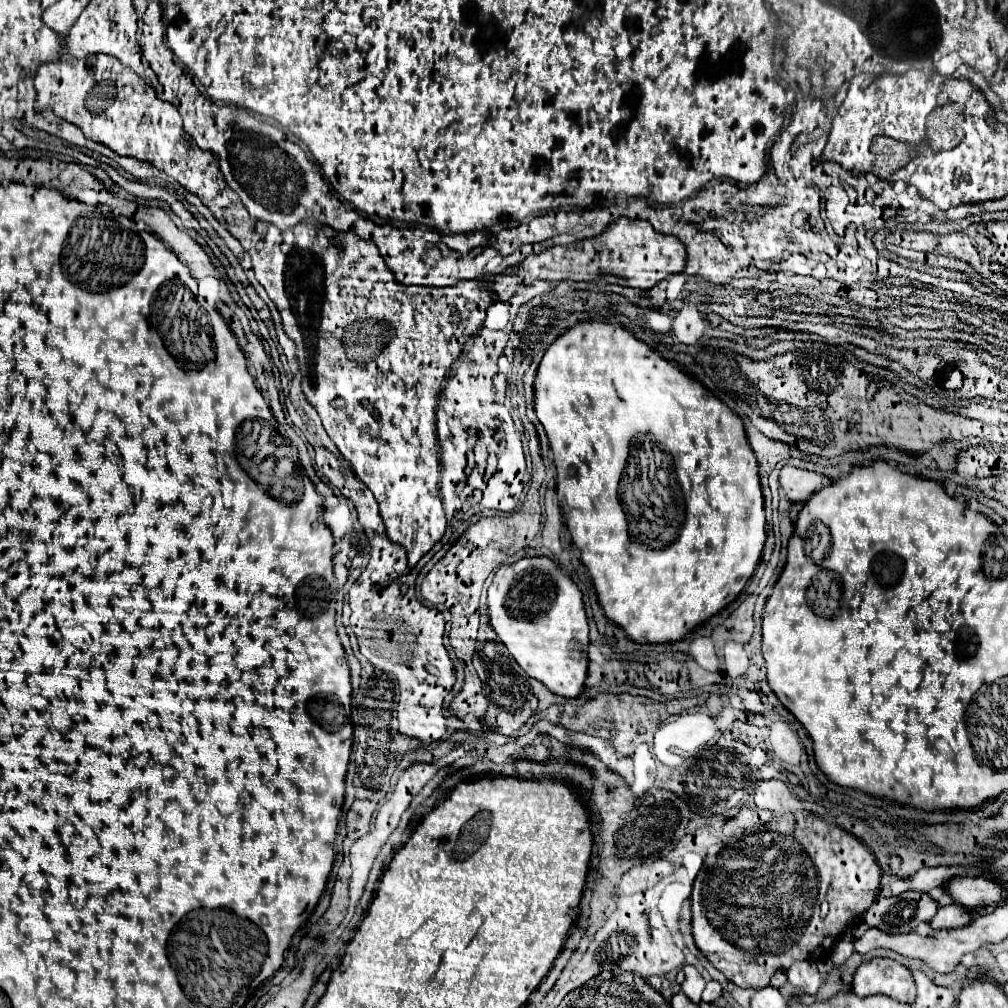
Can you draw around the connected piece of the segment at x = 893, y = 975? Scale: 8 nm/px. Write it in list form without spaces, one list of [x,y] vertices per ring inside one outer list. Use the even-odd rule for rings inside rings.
[[[871,959],[855,971],[853,993],[857,997],[889,995],[911,1005],[915,1001],[915,981],[911,971],[893,959]]]

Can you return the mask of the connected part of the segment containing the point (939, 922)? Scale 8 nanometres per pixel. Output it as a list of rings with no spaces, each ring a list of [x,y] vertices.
[[[947,905],[939,907],[937,915],[931,919],[931,927],[935,931],[939,929],[953,929],[953,927],[965,927],[971,923],[971,913],[961,905]]]

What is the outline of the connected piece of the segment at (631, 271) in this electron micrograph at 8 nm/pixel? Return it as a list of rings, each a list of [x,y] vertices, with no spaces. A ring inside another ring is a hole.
[[[625,217],[617,219],[617,223],[611,223],[605,233],[593,239],[585,239],[583,243],[615,243],[615,283],[641,291],[655,287],[669,273],[685,271],[687,265],[685,245],[673,235],[655,233],[653,227],[649,227],[645,221],[629,221]]]

